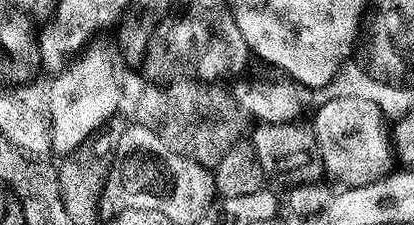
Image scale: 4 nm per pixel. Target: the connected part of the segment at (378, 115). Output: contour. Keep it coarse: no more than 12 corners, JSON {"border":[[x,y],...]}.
{"border":[[338,95],[310,126],[345,188],[393,170],[393,136],[374,101]]}

